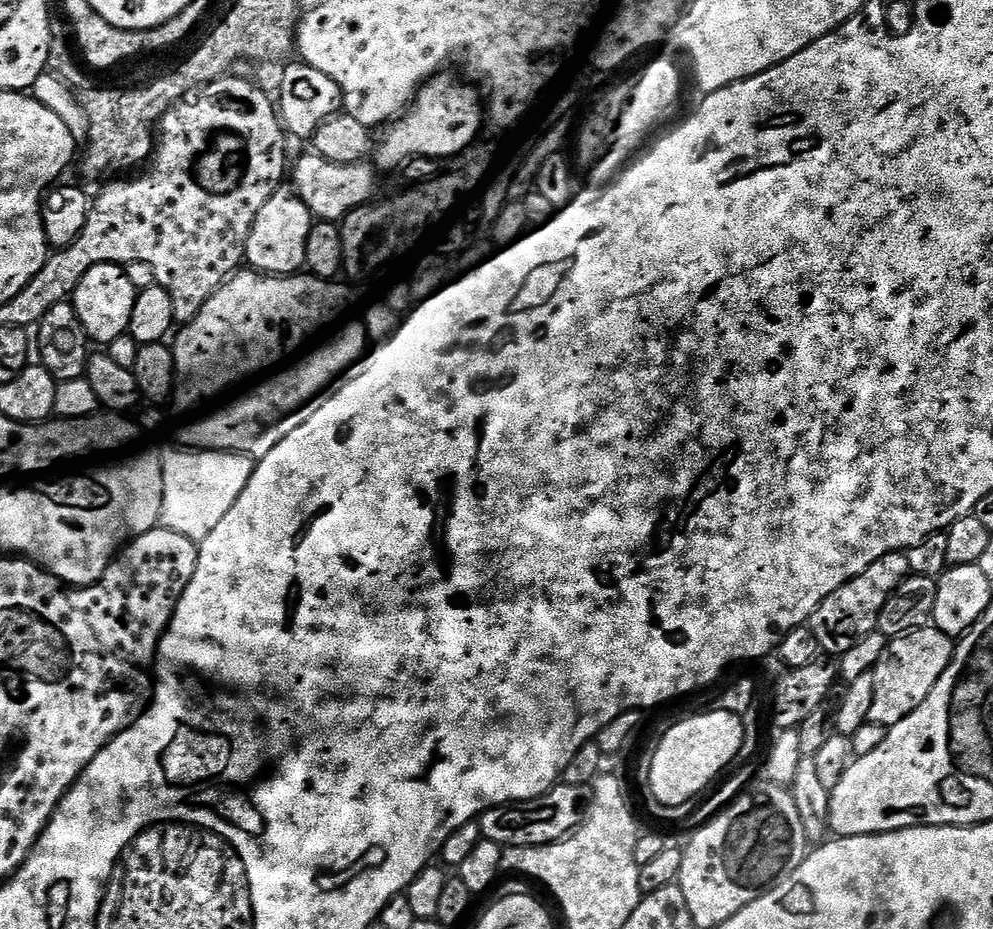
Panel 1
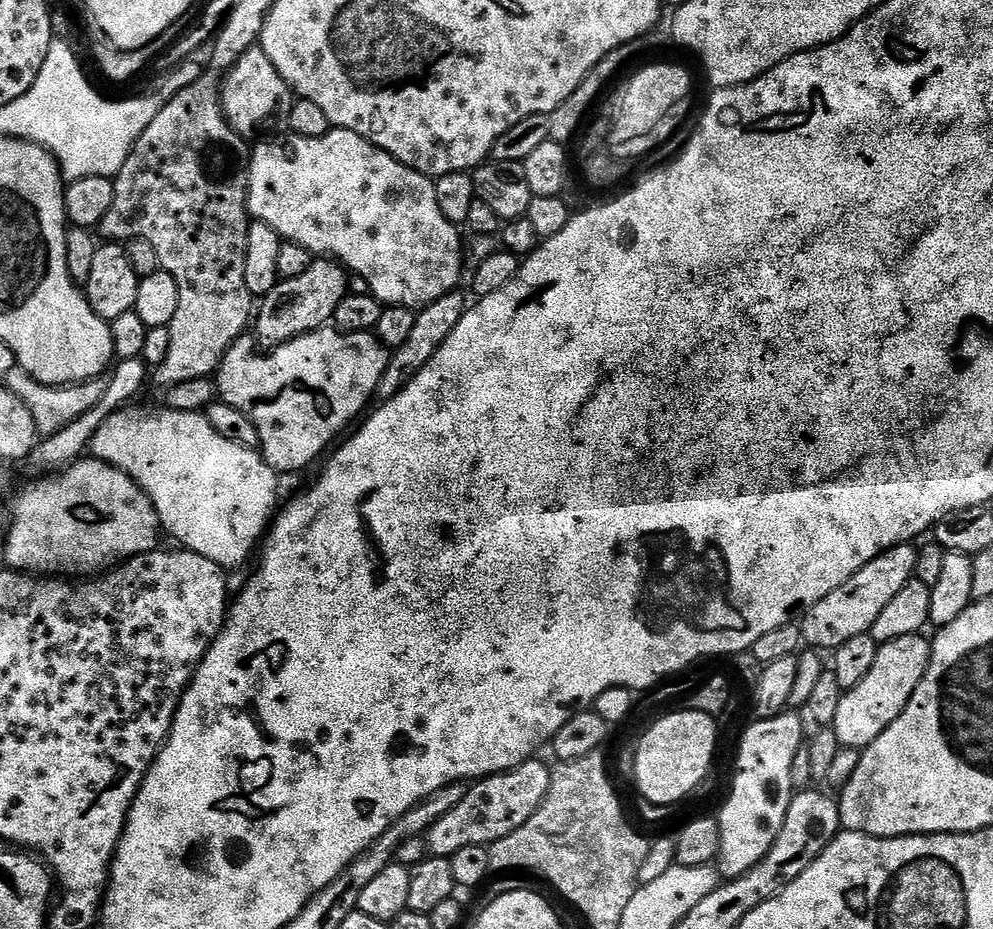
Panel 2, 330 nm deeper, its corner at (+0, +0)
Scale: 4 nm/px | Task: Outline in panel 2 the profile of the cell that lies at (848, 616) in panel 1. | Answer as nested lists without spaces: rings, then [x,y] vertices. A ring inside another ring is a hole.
[[[910,543],[894,546],[874,558],[874,562],[862,566],[854,578],[842,582],[838,590],[830,590],[822,602],[803,613],[799,625],[804,644],[812,650],[835,650],[842,646],[842,642],[850,642],[850,638],[869,635],[878,614],[882,614],[882,610],[898,595],[898,590],[906,586],[906,582],[914,579],[917,562],[917,545]]]

